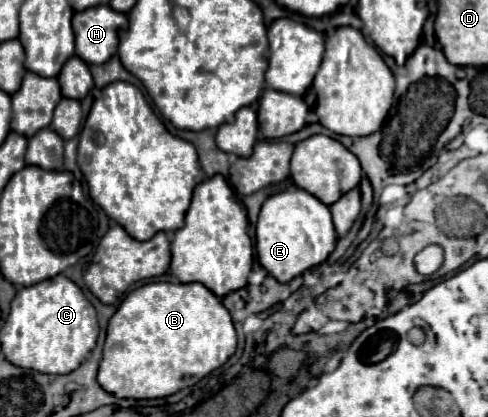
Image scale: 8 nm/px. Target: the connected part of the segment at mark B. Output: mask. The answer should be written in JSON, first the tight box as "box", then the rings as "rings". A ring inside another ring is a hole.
{"box":[99,283,237,399],"rings":[[[147,283],[125,297],[109,319],[99,385],[119,399],[159,399],[199,383],[237,347],[229,311],[201,283]]]}

